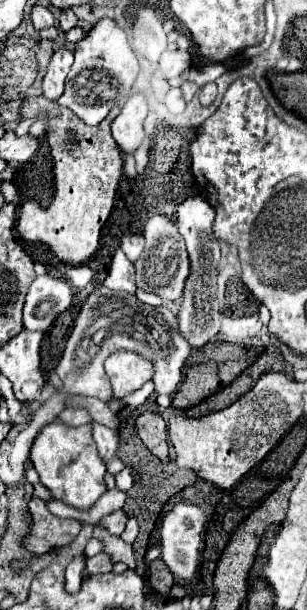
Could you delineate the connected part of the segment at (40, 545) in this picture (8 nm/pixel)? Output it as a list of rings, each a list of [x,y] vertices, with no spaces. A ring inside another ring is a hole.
[[[38,497],[30,499],[30,513],[34,515],[34,525],[30,529],[30,535],[24,537],[24,547],[34,555],[42,555],[52,547],[68,545],[80,533],[80,521],[60,519],[52,515],[46,503]]]

